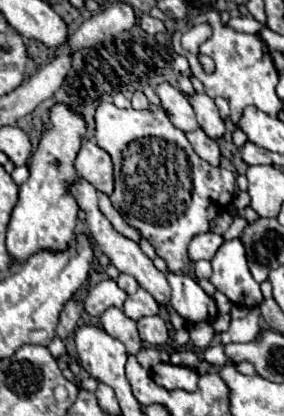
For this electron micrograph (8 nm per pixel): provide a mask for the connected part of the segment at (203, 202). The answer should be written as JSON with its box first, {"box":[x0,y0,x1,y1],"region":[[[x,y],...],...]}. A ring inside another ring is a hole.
{"box":[96,103,236,273],"region":[[[102,103],[96,109],[96,141],[108,151],[114,163],[114,193],[110,201],[124,221],[142,233],[144,239],[156,249],[158,257],[168,263],[172,273],[180,273],[190,265],[186,245],[196,233],[210,231],[210,223],[216,215],[226,211],[236,197],[236,177],[224,167],[212,167],[202,161],[192,149],[186,135],[176,129],[164,109],[118,109],[112,103]]]}

